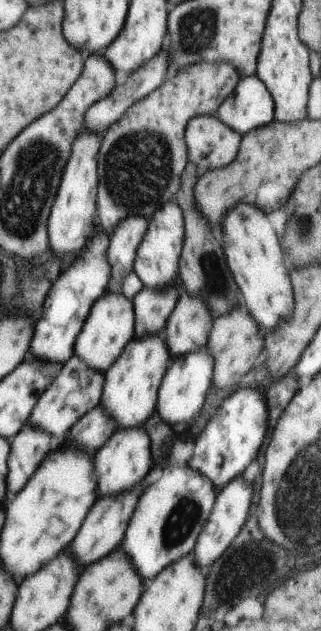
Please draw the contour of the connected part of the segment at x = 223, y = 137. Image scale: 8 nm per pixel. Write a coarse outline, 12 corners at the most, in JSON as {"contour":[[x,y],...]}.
{"contour":[[216,115],[186,125],[187,163],[203,173],[227,166],[242,135]]}

